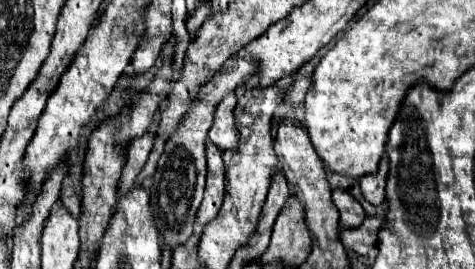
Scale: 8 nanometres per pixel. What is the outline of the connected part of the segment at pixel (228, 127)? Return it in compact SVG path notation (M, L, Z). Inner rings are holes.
M236 95L224 97L224 101L220 101L220 105L218 105L214 125L208 133L210 141L222 151L228 151L228 149L234 151L240 145L240 131L236 127L234 109L236 109Z

